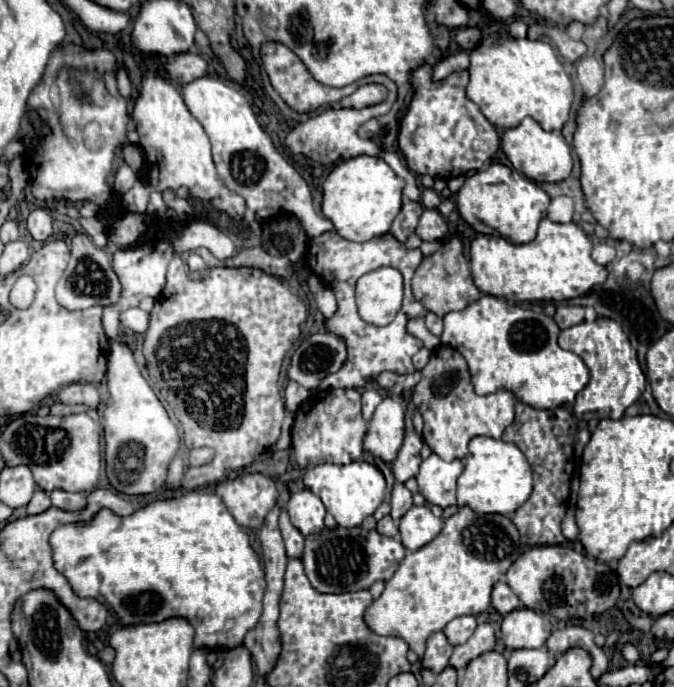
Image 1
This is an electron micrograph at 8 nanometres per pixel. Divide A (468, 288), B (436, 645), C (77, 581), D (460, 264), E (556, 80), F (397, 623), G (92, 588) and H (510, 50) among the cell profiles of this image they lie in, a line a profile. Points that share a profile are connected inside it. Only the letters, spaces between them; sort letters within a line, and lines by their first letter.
A D
B
C G
E H
F

